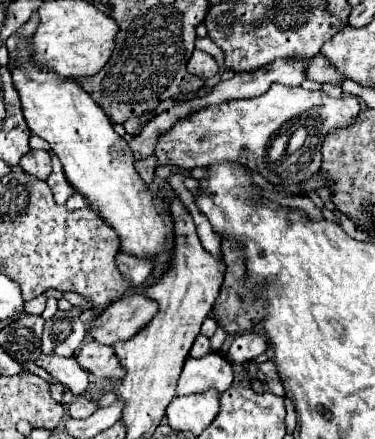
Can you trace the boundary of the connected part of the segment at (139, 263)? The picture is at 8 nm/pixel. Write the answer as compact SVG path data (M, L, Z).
M119 251L115 259L117 259L119 271L123 273L123 277L125 277L127 281L131 281L133 287L141 285L141 283L149 277L149 273L151 273L151 269L153 269L153 261L151 261L151 259L133 257L133 255L125 253L125 251Z

